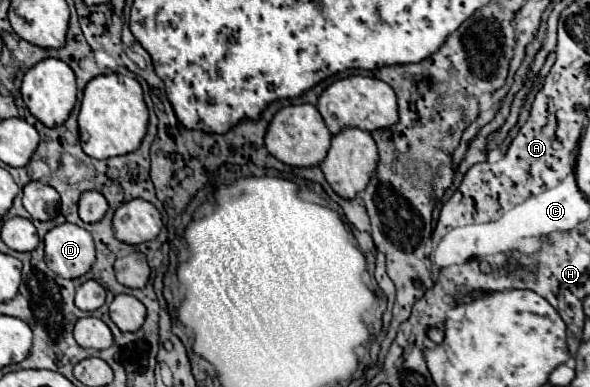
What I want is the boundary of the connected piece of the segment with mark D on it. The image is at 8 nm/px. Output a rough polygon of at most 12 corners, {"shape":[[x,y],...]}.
{"shape":[[77,224],[45,236],[45,262],[61,278],[95,264],[93,236]]}

